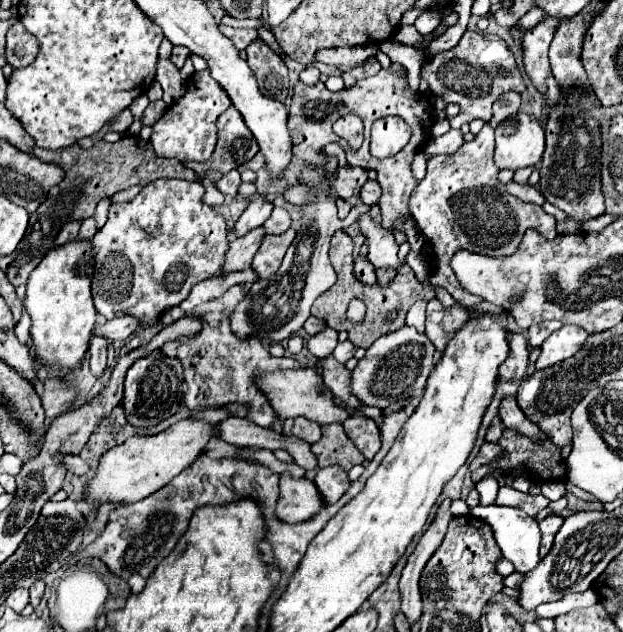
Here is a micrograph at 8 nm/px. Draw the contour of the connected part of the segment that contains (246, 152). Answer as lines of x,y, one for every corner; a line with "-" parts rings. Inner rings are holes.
230,106
224,114
216,120
218,126
218,142
214,148
214,154
206,162
183,162
184,166
192,168
196,174
216,172
218,176
228,174
232,168
238,168
240,164
254,158
258,152
258,144
248,132
248,126
244,124
244,118
240,118
240,112

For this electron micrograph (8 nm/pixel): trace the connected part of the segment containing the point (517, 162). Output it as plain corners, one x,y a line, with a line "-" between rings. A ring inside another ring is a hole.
516,114
498,124
495,129
494,162
500,170
520,170
534,166
542,160
544,152
544,128
528,116

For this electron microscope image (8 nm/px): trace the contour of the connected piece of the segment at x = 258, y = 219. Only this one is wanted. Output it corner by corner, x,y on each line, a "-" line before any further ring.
254,196
248,204
248,208
244,210
244,214
238,218
236,226
234,226
234,236
244,236
246,232
250,232
252,228
258,228
266,222
266,218
270,216
274,204
268,202
264,196

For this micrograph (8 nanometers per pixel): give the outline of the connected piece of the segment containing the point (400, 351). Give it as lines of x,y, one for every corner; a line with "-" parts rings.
404,326
392,334
378,338
366,350
366,356
352,372
352,394
356,394
368,406
378,406
382,410
420,394
434,366
434,352
436,348
428,340
428,336
420,334
412,326

